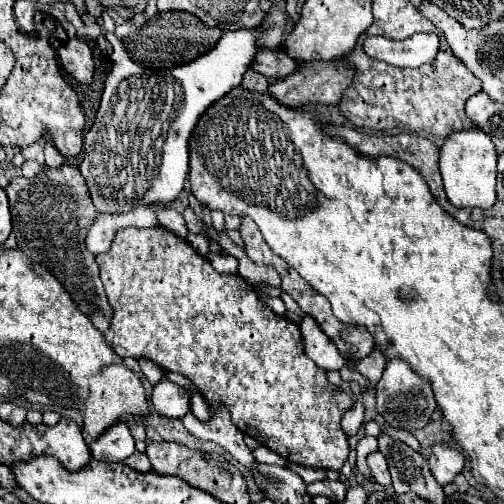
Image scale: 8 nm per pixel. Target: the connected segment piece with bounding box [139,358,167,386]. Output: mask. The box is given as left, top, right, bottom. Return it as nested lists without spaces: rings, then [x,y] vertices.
[[[139,358],[139,366],[141,366],[141,372],[147,376],[147,380],[149,380],[153,386],[161,380],[161,376],[167,374],[163,368],[159,368],[157,364],[153,364],[149,358]]]

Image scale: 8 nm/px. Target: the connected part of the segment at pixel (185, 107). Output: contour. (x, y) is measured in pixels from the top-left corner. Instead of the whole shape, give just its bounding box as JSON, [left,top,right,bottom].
[79,24,263,214]

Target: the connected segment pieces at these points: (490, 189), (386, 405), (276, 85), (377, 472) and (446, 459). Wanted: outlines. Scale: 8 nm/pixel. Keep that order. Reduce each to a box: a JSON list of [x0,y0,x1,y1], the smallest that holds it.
[[439,130,497,208],[377,358,437,432],[267,62,345,110],[367,452,391,486],[429,444,465,486]]

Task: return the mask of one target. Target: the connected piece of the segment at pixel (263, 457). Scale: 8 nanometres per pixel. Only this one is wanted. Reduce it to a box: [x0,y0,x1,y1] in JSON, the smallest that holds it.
[251,446,287,464]

